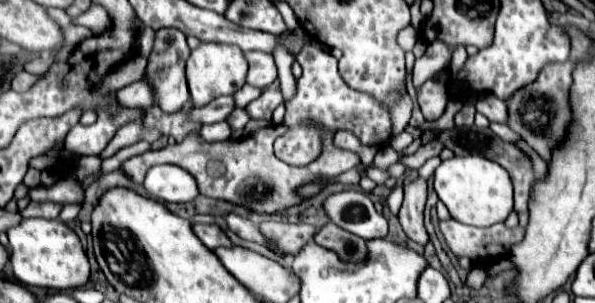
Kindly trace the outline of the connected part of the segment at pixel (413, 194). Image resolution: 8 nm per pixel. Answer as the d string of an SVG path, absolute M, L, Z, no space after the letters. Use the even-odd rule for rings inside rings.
M417 176L415 180L407 182L403 186L405 190L405 200L401 204L401 210L399 210L399 220L401 220L401 226L405 230L405 234L419 242L419 244L427 244L429 242L429 236L427 236L427 230L423 226L423 208L425 208L425 198L427 198L427 180Z

